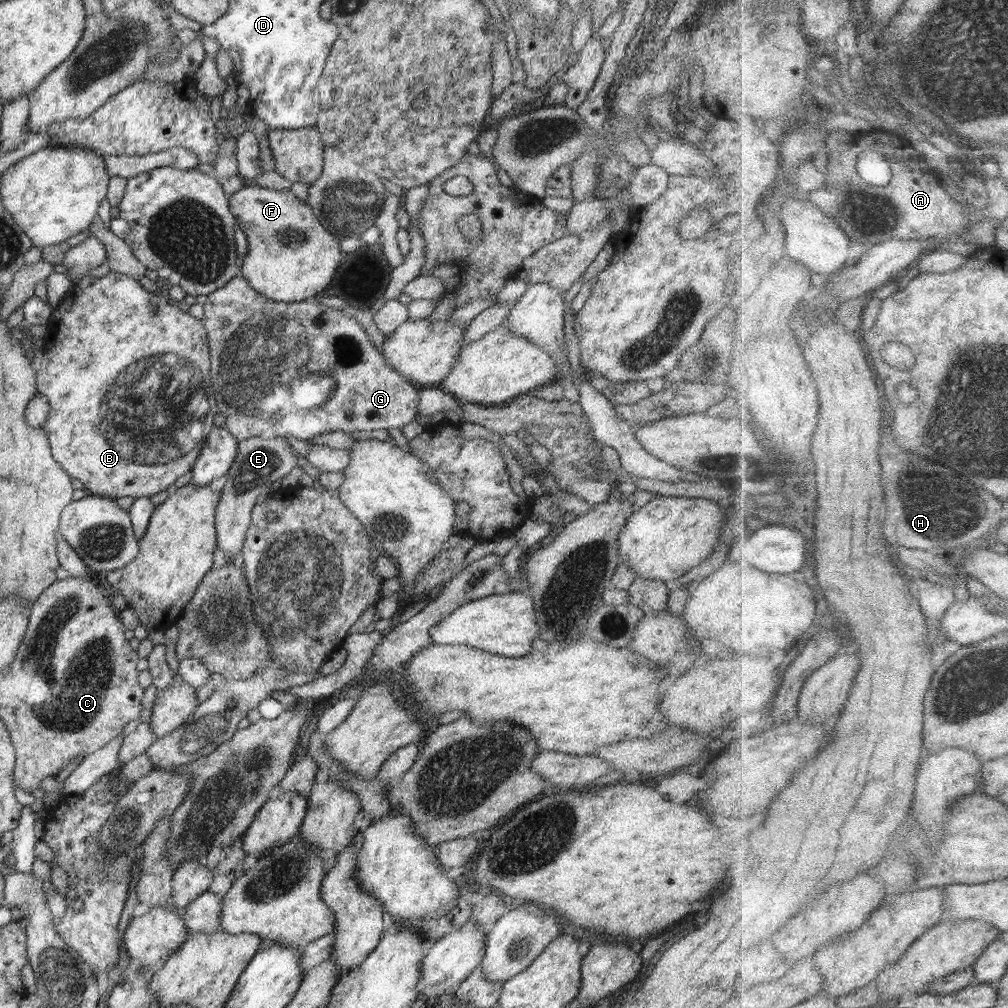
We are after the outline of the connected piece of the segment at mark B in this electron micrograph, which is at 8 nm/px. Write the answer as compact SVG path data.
M109 271L106 276L101 278L86 275L86 277L80 279L80 282L76 281L70 287L62 302L55 307L54 316L49 318L43 340L42 360L40 360L40 366L38 366L35 382L37 389L48 398L48 404L51 406L48 419L44 423L45 433L56 462L72 478L80 480L89 494L113 499L124 498L124 496L132 496L133 498L150 497L152 494L158 494L162 490L166 490L180 476L192 470L192 466L194 466L204 446L204 441L210 430L212 430L210 422L216 414L214 410L210 410L210 406L212 408L216 406L212 390L208 392L208 388L212 384L210 384L210 380L208 382L204 380L204 378L210 378L211 354L206 327L202 324L202 321L192 317L188 311L182 311L177 303L167 301L162 295L157 296L155 291L144 289L135 278Z

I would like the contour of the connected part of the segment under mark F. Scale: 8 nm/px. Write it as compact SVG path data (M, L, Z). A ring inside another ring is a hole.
M245 184L242 189L229 196L228 205L236 217L238 227L246 234L248 242L248 254L244 255L240 274L262 296L276 302L302 302L308 296L322 292L324 284L332 282L338 266L342 264L346 255L340 249L341 238L331 234L318 222L312 207L303 199L300 190L277 191L257 184Z

